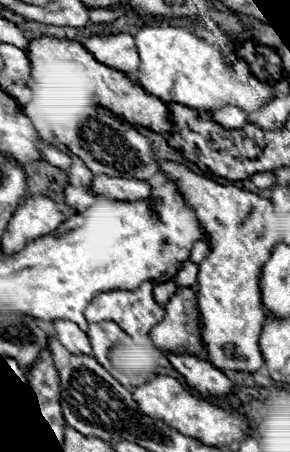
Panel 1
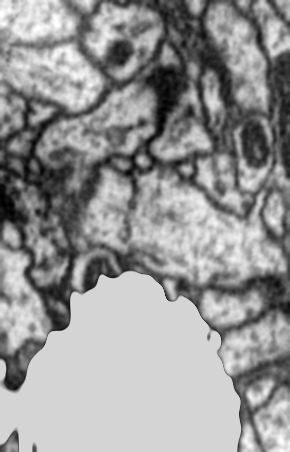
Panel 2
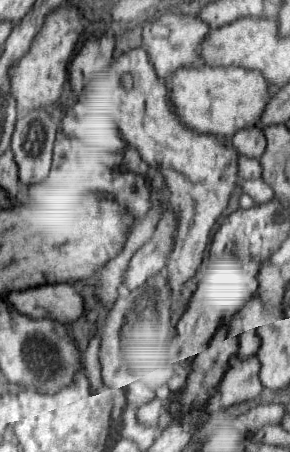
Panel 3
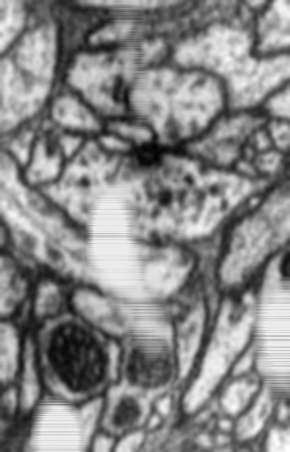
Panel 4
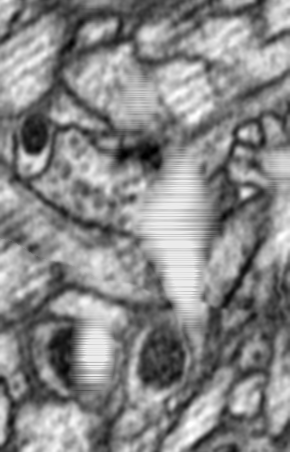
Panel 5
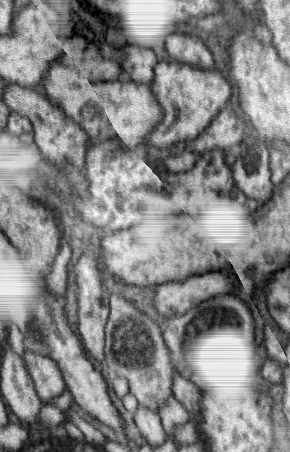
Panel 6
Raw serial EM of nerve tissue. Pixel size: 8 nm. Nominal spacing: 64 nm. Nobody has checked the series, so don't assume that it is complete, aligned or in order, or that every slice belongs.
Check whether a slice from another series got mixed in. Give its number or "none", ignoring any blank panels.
none

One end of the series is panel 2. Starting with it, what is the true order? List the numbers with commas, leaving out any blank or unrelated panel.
2, 1, 3, 5, 6, 4

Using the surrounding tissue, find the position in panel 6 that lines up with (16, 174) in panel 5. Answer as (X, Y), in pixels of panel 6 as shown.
(269, 196)

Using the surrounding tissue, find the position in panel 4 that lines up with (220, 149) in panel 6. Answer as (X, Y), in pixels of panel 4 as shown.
(79, 133)

